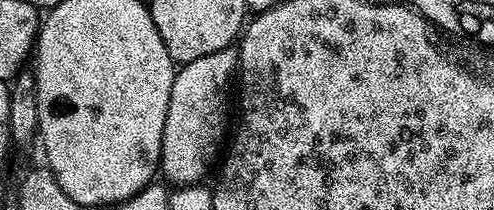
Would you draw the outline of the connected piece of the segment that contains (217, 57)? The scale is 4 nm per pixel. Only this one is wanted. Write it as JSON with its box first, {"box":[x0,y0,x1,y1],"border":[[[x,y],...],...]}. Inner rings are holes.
{"box":[160,45,238,186],"border":[[[234,45],[212,51],[212,55],[187,61],[175,72],[172,95],[168,99],[168,119],[164,119],[160,166],[161,176],[166,176],[165,180],[171,186],[199,184],[206,173],[206,153],[210,157],[219,156],[218,144],[222,136],[223,141],[227,136],[226,92],[237,72],[238,50]]]}

